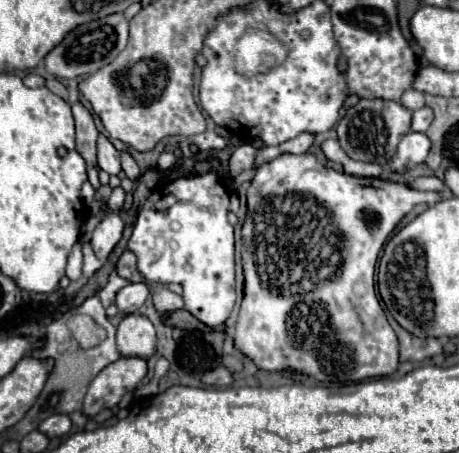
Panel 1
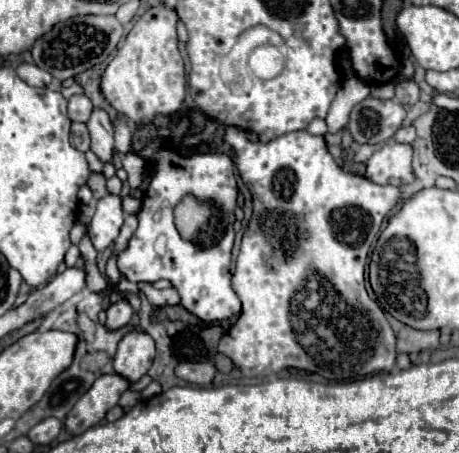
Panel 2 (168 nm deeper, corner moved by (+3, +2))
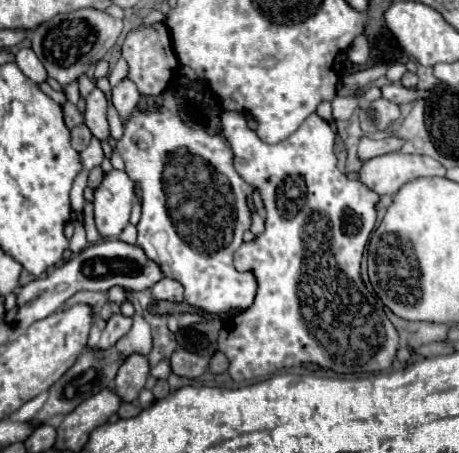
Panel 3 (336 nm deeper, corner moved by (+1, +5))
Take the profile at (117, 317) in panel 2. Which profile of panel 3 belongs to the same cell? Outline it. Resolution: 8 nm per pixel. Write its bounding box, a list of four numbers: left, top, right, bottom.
[93,314,133,350]

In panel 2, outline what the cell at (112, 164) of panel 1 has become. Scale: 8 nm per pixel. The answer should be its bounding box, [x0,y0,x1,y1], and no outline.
[87,109,115,163]

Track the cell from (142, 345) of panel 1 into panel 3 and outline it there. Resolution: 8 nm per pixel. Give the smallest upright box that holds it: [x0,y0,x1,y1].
[115,354,149,402]

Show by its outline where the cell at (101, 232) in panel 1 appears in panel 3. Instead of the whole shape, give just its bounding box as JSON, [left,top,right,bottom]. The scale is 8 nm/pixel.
[95,170,135,238]

